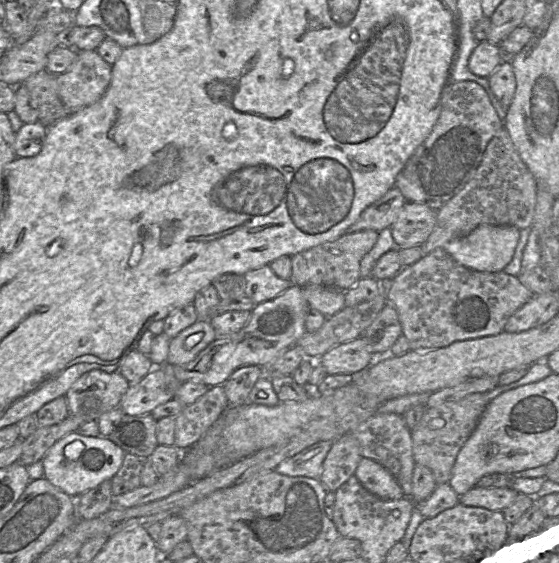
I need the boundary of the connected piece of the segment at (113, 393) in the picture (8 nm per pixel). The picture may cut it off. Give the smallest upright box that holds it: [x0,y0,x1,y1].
[67,370,130,421]

